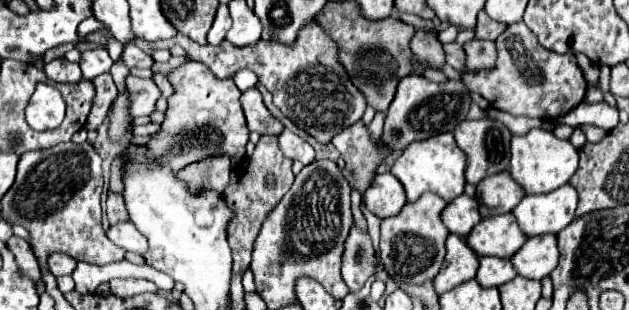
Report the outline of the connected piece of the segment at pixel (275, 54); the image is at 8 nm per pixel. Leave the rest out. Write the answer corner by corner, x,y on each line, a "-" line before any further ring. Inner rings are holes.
314,20
300,32
298,40
290,48
282,48
282,44
274,42
256,42
254,46
236,50
232,48
232,44
226,44
226,40
220,46
202,46
182,34
164,42
144,42
138,38
130,42
146,54
180,44
192,60
206,64
218,78
230,78
240,68
254,70
258,80
272,92
274,104
280,108
280,112
322,144
328,144
338,132
342,132
342,128
348,128
350,124
358,122
366,110
362,94
346,76
346,70
336,62
336,44
324,34
324,30

